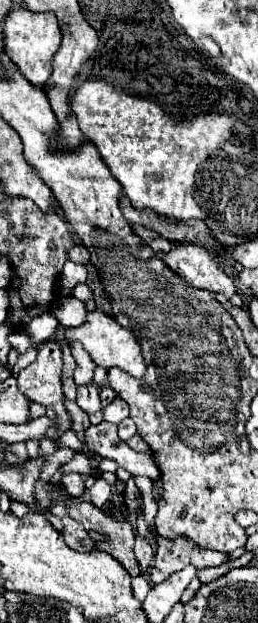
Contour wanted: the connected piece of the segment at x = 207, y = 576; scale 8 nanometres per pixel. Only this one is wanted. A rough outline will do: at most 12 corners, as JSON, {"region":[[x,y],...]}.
{"region":[[224,561],[218,567],[198,571],[200,583],[222,577],[238,567],[236,561]]}

